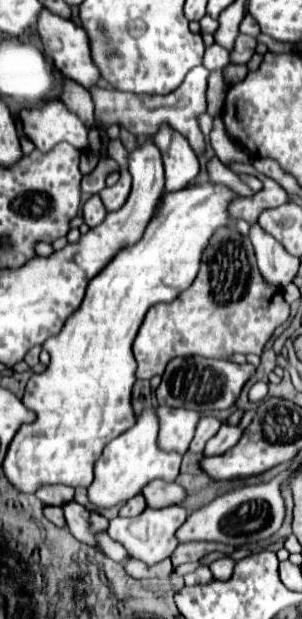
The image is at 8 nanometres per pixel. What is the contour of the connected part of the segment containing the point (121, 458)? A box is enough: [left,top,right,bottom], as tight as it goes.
[89,409,183,507]

